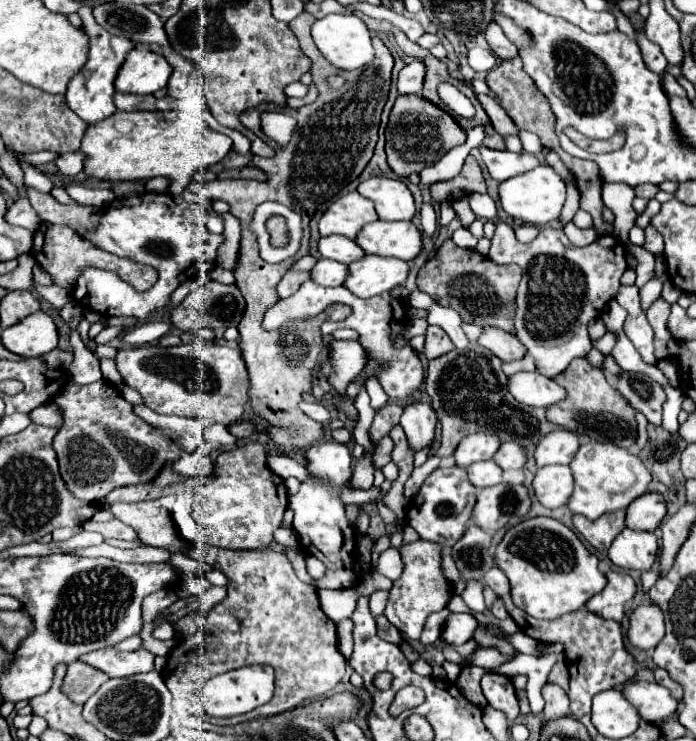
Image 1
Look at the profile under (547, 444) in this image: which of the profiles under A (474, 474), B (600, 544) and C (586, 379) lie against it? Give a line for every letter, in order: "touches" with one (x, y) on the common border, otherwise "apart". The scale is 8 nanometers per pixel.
A: apart
B: apart
C: touches (568, 429)

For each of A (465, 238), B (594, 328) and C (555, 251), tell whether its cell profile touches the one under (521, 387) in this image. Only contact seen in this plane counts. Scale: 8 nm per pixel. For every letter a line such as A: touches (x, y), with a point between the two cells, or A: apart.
A: apart
B: apart
C: touches (532, 371)

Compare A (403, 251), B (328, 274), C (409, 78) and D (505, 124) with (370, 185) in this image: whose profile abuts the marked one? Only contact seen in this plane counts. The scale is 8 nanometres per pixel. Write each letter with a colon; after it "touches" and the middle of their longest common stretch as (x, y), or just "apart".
A: touches (394, 220)
B: apart
C: apart
D: apart

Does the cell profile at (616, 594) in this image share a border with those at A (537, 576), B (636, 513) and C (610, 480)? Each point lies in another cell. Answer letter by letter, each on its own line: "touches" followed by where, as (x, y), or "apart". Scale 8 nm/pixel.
A: touches (601, 590)
B: apart
C: apart

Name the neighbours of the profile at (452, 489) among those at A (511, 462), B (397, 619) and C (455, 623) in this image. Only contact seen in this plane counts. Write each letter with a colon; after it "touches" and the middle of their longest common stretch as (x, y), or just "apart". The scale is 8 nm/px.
A: apart
B: touches (433, 541)
C: apart

